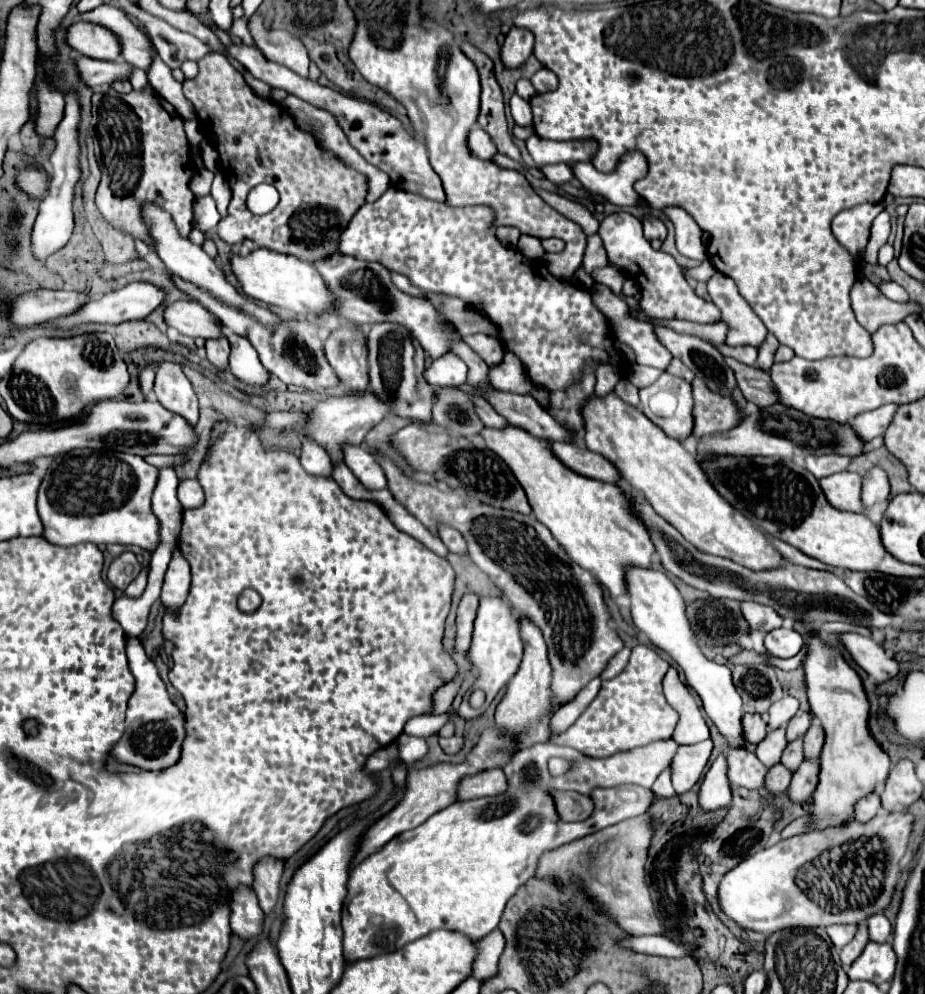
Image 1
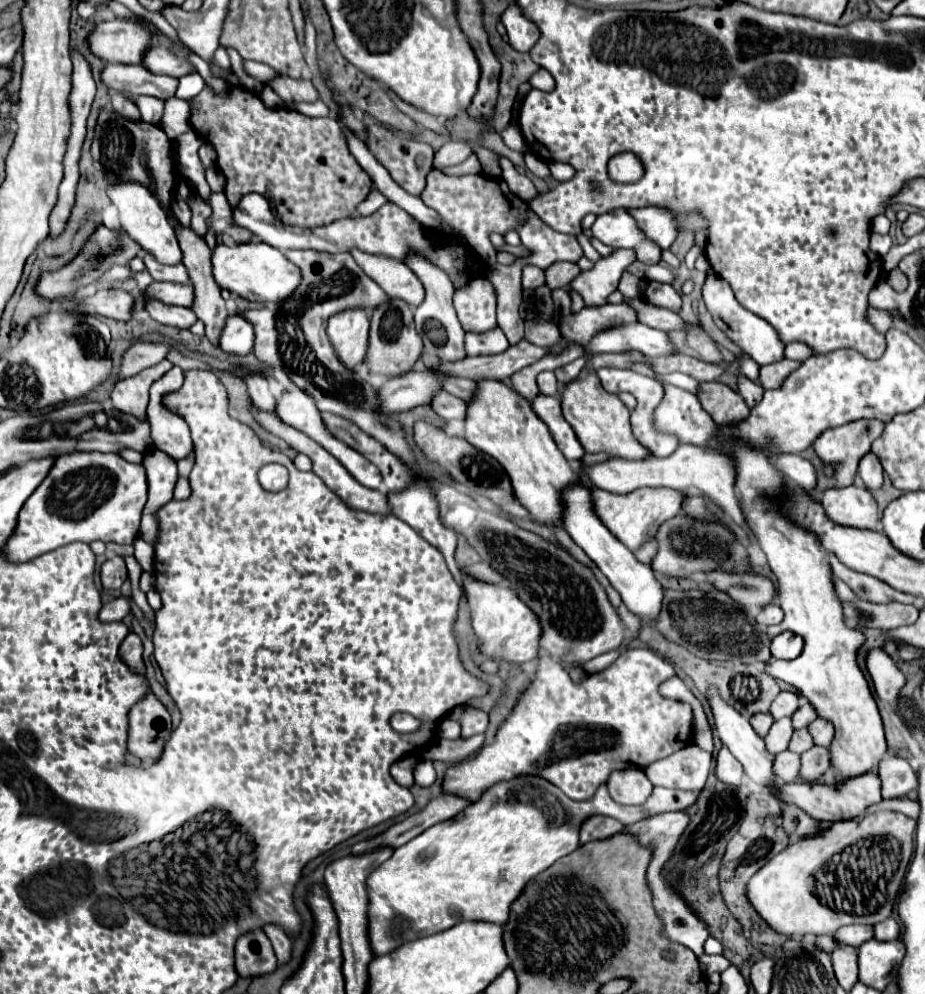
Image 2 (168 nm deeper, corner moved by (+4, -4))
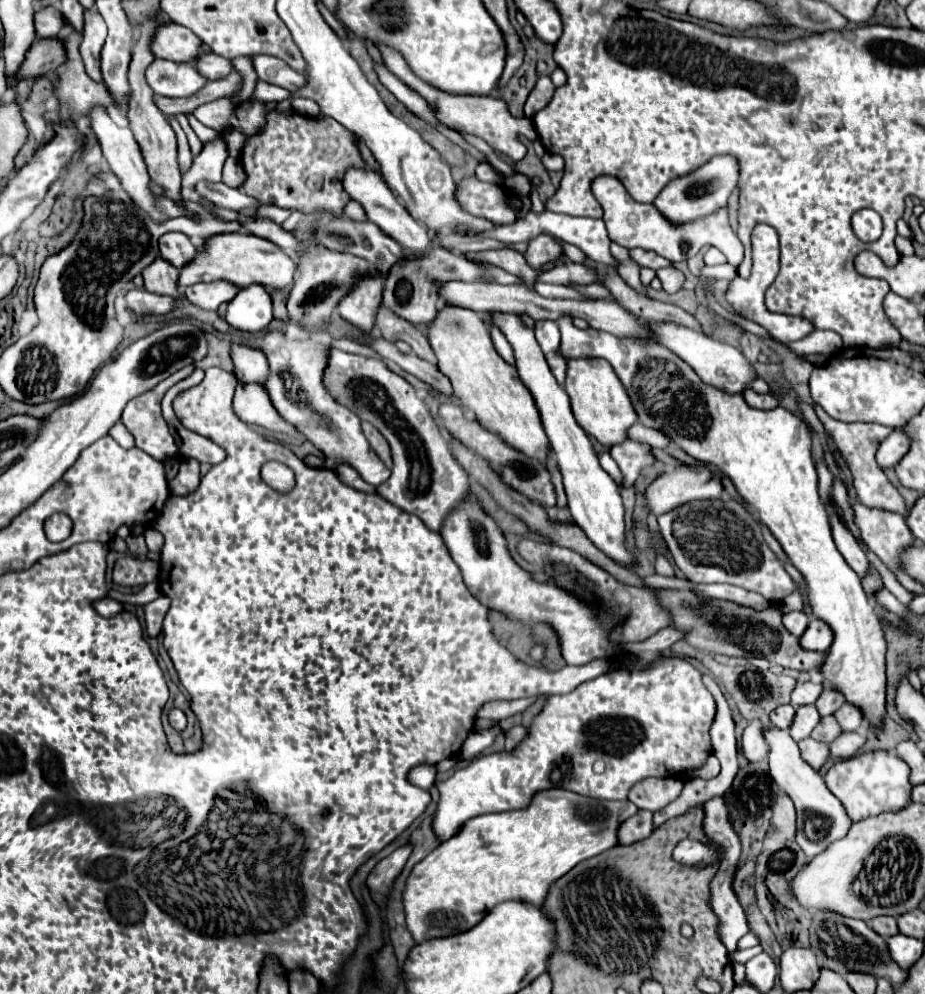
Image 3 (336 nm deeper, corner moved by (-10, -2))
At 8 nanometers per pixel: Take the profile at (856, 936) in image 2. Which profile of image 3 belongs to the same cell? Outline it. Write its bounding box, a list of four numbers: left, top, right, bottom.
[869,916,899,938]

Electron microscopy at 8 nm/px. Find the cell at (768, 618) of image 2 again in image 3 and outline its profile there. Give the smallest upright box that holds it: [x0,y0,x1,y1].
[783,612,809,638]

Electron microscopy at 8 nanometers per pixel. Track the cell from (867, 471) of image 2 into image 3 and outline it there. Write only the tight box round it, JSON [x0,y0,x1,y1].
[877,428,909,468]

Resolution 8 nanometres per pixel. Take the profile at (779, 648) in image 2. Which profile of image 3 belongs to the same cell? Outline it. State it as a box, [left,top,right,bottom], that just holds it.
[801,618,833,650]

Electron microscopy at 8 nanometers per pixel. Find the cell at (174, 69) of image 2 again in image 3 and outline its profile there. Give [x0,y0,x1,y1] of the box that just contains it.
[195,54,233,80]

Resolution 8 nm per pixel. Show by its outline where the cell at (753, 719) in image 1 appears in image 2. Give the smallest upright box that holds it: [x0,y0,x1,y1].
[749,714,773,738]

